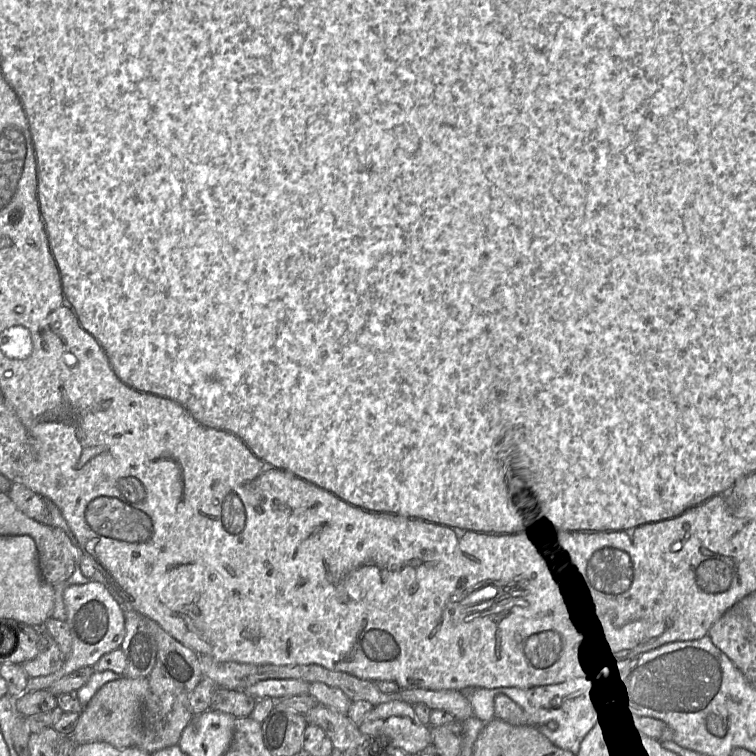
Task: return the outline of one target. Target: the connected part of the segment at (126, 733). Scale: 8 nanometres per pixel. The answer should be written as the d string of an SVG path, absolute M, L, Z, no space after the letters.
M121 676L117 680L107 682L95 693L88 704L83 707L74 730L70 735L66 736L69 736L75 744L107 742L117 748L126 748L136 745L142 736L141 711L148 688L148 677L132 679Z

